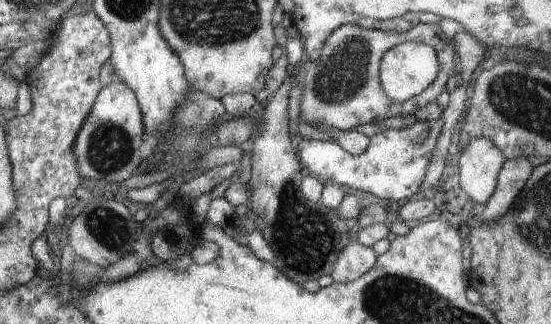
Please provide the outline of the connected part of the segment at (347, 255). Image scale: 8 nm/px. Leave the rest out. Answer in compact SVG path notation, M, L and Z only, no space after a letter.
M359 241L351 242L337 259L330 276L334 282L356 281L376 265L375 251Z

